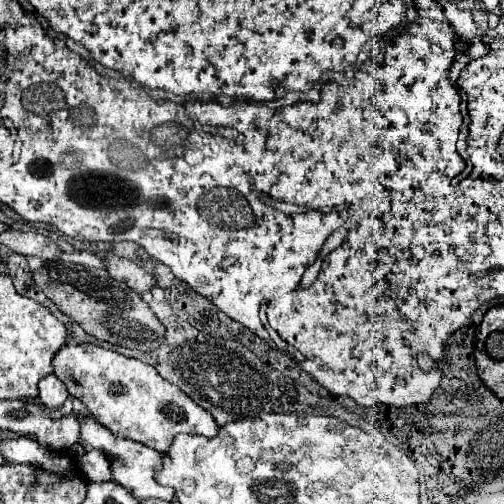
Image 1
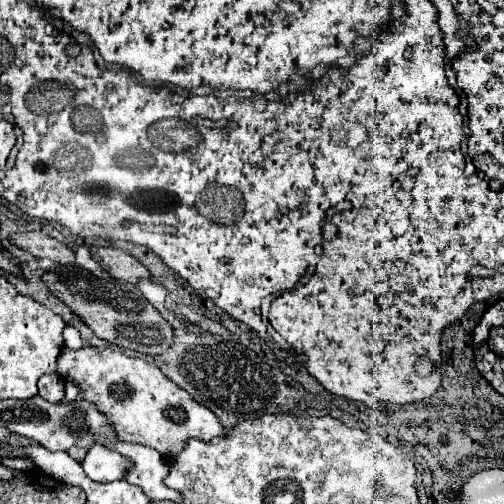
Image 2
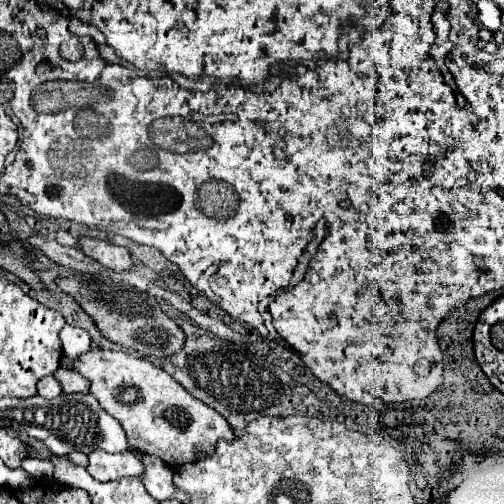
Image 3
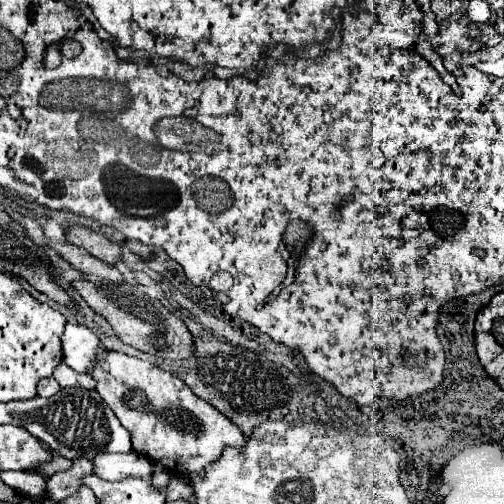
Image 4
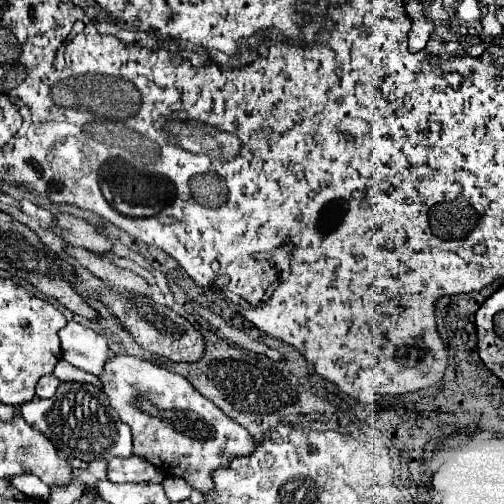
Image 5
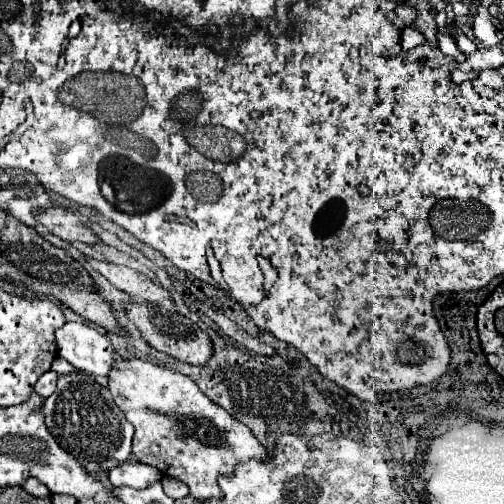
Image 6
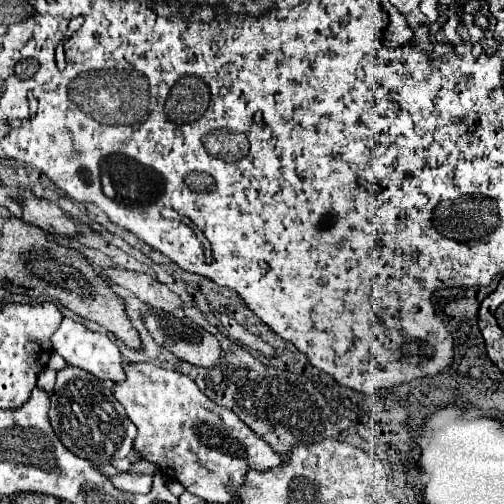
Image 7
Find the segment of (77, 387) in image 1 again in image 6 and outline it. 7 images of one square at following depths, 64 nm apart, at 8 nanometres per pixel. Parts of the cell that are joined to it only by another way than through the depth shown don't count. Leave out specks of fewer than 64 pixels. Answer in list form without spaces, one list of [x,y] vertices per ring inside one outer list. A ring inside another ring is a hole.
[[[140,358],[116,360],[112,364],[112,372],[108,374],[108,390],[114,396],[114,404],[122,410],[126,420],[136,430],[132,442],[134,456],[144,464],[152,464],[164,476],[180,478],[190,488],[190,494],[194,498],[202,500],[220,498],[220,486],[216,484],[218,474],[232,476],[232,468],[236,468],[236,464],[250,458],[268,456],[268,450],[256,440],[256,436],[242,422],[234,420],[234,416],[230,416],[224,408],[220,408],[208,396],[204,396],[200,388],[184,374],[178,374],[174,370],[168,370],[164,366]]]

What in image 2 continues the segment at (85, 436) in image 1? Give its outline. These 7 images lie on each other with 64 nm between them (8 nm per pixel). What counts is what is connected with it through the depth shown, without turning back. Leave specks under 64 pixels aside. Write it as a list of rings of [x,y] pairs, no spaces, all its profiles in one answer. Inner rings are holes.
[[[116,442],[110,444],[108,448],[132,462],[132,466],[124,472],[124,480],[128,484],[142,488],[142,492],[150,500],[180,502],[180,494],[164,486],[164,476],[168,474],[168,462],[156,450],[140,444],[128,444],[128,442]]]

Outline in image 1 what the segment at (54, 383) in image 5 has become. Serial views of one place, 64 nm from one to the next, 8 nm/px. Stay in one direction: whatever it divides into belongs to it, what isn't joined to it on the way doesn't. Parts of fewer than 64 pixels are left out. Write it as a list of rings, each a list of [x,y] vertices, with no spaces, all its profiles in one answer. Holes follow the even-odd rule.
[[[54,374],[46,376],[44,380],[40,380],[38,388],[40,388],[38,400],[40,400],[46,408],[50,408],[50,410],[60,408],[60,406],[66,402],[66,398],[70,396],[68,390],[66,390],[66,386],[64,386],[64,382],[60,382]]]

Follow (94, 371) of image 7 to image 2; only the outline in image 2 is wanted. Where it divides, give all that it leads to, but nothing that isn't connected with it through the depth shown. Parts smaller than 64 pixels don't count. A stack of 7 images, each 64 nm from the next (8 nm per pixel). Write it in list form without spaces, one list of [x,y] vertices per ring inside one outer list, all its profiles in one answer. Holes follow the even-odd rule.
[[[66,326],[64,328],[64,346],[68,346],[68,348],[72,348],[72,350],[78,350],[78,348],[82,348],[86,342],[80,338],[80,332],[76,330],[76,328],[72,328],[72,326]]]

